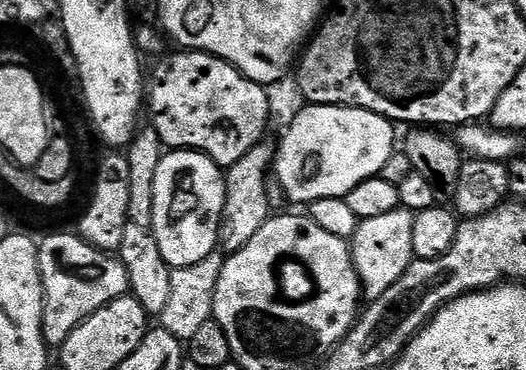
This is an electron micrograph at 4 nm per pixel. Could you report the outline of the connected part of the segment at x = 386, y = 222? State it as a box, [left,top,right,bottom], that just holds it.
[351,209,415,301]

